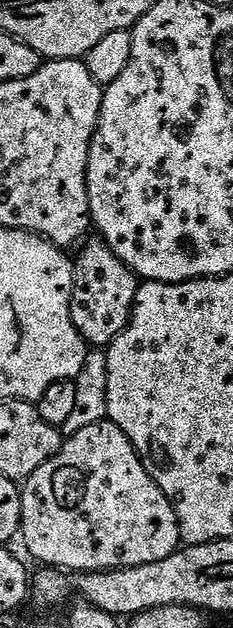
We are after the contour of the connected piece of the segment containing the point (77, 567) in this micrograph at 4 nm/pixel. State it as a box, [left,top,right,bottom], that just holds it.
[19,421,181,573]

